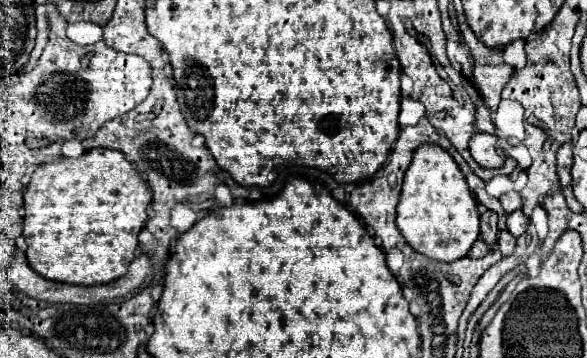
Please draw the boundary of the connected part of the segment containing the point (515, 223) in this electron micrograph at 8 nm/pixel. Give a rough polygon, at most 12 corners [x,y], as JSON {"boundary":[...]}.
{"boundary":[[522,211],[508,215],[506,225],[514,237],[528,229],[528,217]]}

